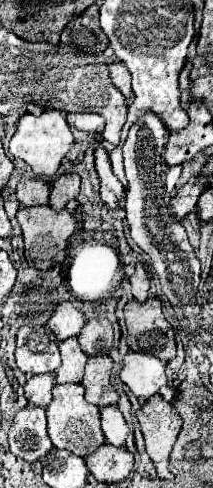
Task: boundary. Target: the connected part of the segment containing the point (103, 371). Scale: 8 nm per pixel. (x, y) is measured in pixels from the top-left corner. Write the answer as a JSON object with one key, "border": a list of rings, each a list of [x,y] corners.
{"border":[[[90,357],[86,363],[82,385],[86,389],[86,401],[104,409],[106,405],[118,405],[120,395],[110,383],[112,375],[112,359],[110,357]]]}

